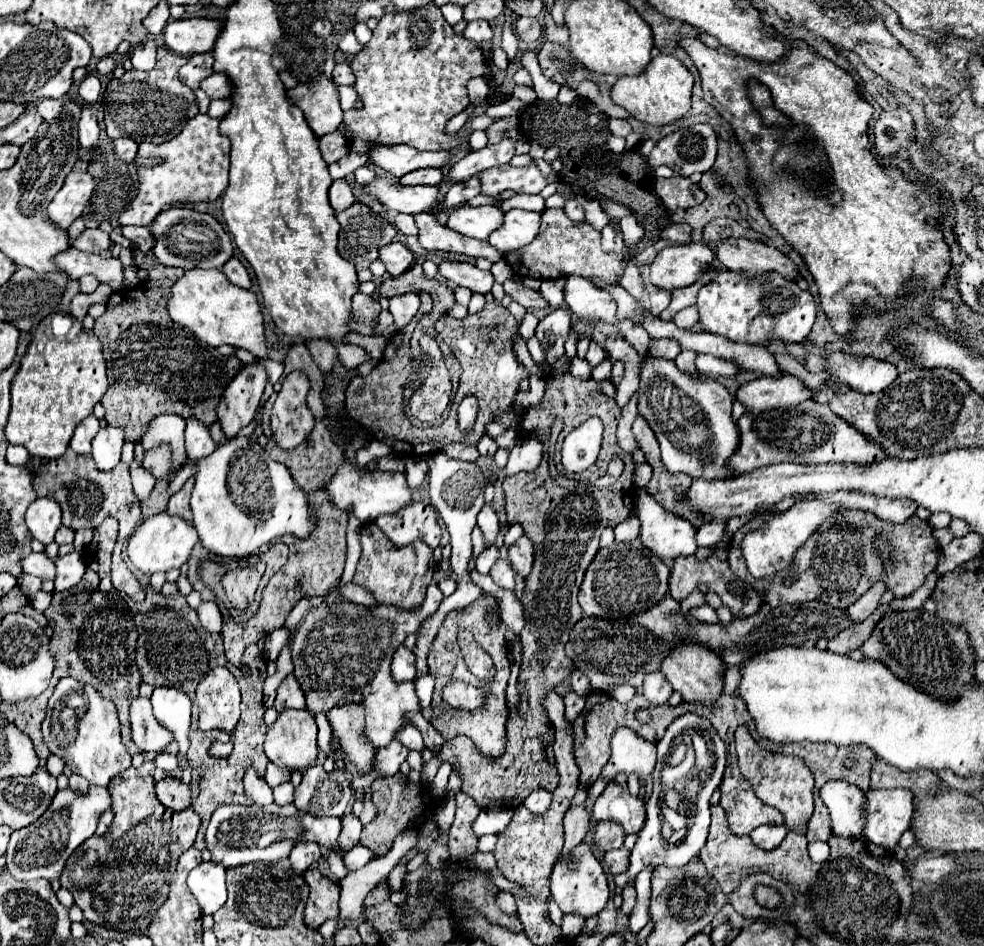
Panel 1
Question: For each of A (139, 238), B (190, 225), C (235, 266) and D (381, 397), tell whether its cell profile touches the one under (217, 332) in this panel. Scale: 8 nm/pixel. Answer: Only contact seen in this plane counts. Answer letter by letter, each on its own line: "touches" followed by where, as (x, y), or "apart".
A: apart
B: touches (203, 269)
C: touches (232, 282)
D: apart

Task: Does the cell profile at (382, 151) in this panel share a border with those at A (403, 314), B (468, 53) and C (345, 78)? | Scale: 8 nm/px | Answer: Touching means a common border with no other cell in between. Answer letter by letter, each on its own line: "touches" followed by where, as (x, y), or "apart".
A: apart
B: touches (406, 145)
C: apart

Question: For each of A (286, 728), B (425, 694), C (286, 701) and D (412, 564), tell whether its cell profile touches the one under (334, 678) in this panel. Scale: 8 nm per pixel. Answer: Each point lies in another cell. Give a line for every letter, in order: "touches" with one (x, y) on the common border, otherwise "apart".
A: touches (309, 712)
B: touches (416, 695)
C: touches (300, 688)
D: touches (396, 605)

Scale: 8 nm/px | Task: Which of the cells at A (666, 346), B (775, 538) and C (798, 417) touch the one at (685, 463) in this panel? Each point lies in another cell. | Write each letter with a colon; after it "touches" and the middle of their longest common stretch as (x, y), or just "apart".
A: touches (660, 357)
B: apart
C: touches (739, 440)

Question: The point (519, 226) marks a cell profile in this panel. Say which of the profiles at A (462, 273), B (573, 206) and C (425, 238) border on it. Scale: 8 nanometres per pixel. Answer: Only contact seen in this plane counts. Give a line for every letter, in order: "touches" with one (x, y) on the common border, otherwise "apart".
A: apart
B: apart
C: touches (496, 248)

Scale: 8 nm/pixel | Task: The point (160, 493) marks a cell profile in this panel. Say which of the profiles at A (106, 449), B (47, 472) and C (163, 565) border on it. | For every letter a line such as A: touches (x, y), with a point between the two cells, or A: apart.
A: apart
B: touches (140, 509)
C: touches (153, 514)

